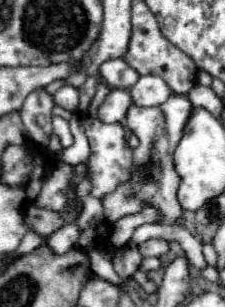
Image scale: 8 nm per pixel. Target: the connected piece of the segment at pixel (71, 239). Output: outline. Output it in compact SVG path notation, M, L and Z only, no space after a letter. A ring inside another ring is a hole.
M60 227L46 239L46 243L56 255L62 255L78 243L78 237L80 237L78 227Z

